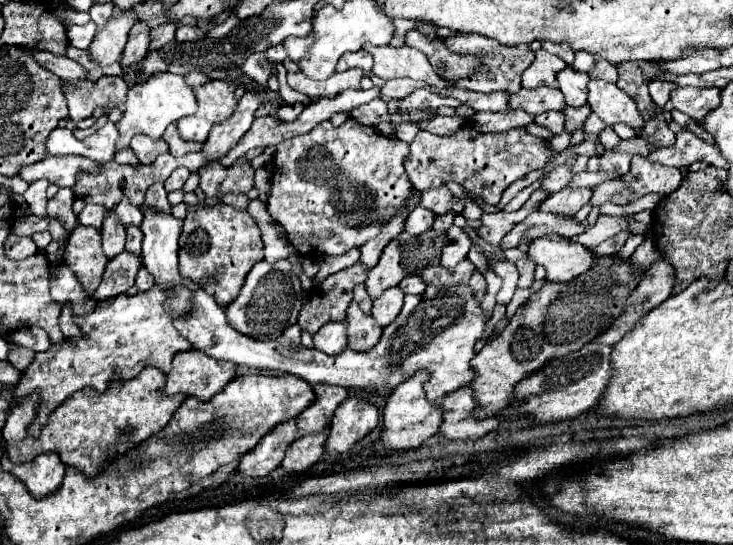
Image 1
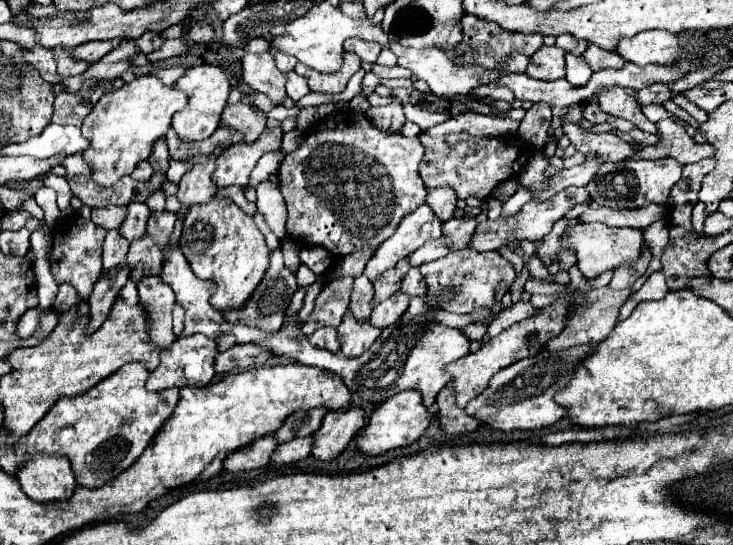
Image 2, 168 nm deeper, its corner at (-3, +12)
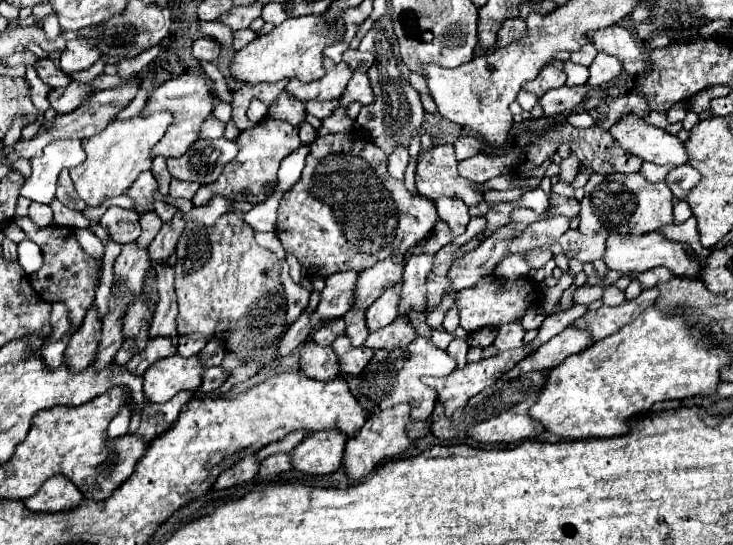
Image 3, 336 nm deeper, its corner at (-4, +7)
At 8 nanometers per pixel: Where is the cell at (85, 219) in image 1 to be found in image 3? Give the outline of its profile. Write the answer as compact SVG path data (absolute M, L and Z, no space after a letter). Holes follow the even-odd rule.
M108 207L108 211L100 217L100 225L106 229L114 243L130 243L140 235L140 215L136 211L128 211L122 207Z

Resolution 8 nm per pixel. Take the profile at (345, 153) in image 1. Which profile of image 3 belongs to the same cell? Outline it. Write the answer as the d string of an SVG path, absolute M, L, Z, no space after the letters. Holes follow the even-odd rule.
M334 133L318 137L310 145L310 155L306 157L300 181L280 199L276 227L276 235L284 249L296 255L306 271L320 271L326 277L346 269L360 273L362 269L390 257L390 253L406 253L434 229L438 221L434 201L408 191L404 181L394 179L386 167L386 153L362 133Z

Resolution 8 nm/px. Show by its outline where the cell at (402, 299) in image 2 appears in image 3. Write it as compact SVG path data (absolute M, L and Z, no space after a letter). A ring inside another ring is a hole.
M402 315L402 317L396 317L390 325L372 331L364 345L372 347L372 349L388 349L390 351L396 345L408 345L410 341L414 341L414 337L416 337L416 329L414 329L410 317Z

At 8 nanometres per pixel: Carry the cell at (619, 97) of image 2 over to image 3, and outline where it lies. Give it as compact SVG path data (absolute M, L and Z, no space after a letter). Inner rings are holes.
M626 113L610 127L614 139L632 153L650 161L654 165L684 165L688 161L688 153L678 137L648 125L636 113Z

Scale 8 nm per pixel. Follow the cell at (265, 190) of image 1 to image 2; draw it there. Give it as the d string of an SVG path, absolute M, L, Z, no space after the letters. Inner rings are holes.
M263 180L257 186L257 210L263 214L267 226L271 232L283 240L287 236L285 232L285 220L287 220L287 206L279 192L279 186L271 184L269 180Z

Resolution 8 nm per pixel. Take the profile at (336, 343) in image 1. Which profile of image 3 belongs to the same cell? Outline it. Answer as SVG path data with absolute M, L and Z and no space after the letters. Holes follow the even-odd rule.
M308 339L300 351L300 369L312 379L334 379L340 373L340 361L332 347L322 347L322 345L316 345L312 339Z

